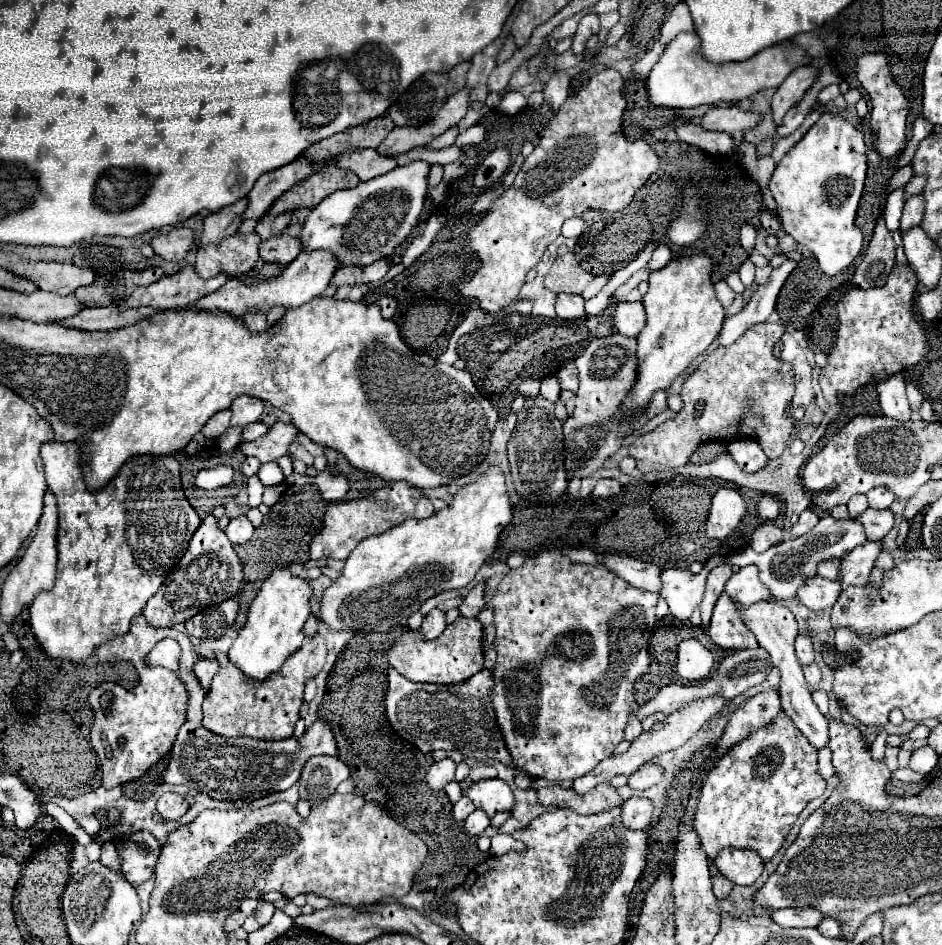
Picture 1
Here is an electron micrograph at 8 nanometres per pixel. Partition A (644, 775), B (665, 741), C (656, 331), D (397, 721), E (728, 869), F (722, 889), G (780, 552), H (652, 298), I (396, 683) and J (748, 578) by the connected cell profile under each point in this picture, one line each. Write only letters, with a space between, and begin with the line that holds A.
A
B
C H
D I
E
F
G
J

